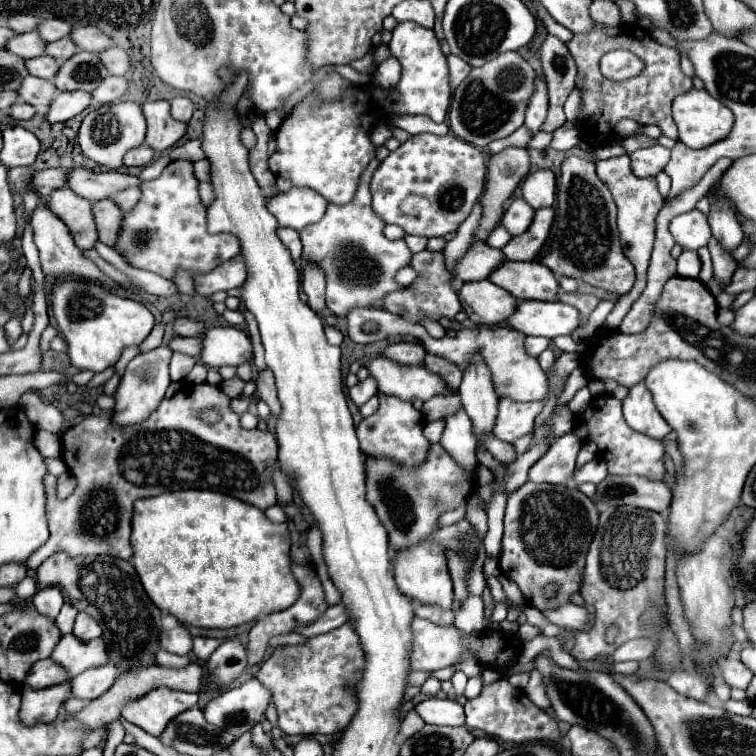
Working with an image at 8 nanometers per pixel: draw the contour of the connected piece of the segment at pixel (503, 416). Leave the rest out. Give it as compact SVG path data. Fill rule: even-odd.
M506 396L498 404L498 416L494 424L494 436L514 444L520 436L528 434L534 426L534 418L540 414L548 398L538 402L514 402Z

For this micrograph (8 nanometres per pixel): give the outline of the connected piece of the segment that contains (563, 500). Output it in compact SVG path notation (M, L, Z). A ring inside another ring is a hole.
M526 482L508 496L500 570L518 584L530 606L540 612L556 610L570 604L572 594L580 592L584 560L598 528L598 516L600 512L596 504L570 486ZM550 582L560 586L554 600L546 600L542 592L542 588Z

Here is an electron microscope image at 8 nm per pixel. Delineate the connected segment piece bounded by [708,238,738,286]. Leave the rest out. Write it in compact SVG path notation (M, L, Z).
M710 238L710 242L708 242L708 250L710 250L712 262L714 262L714 276L722 282L722 286L726 286L728 280L732 278L734 270L738 268L738 264L728 252L724 252L724 248L720 248L720 244L716 244L714 238Z

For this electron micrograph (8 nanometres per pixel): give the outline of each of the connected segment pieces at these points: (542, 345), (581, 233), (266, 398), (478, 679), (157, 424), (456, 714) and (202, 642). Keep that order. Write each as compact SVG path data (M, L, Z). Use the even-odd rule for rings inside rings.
M526 336L526 342L524 342L526 352L534 358L538 358L540 352L544 352L548 348L548 344L550 344L550 340L544 340L544 338L538 338L538 336Z
M568 156L562 162L554 210L556 218L548 238L548 250L538 258L538 262L548 266L556 278L568 276L616 296L628 294L634 286L634 266L622 252L616 228L616 204L610 190L600 184L594 162L580 156Z
M264 370L258 374L258 380L256 380L256 386L258 386L258 396L262 402L266 402L270 406L270 412L272 416L278 416L280 414L280 400L276 396L276 384L274 384L274 376L270 370Z
M472 676L466 682L466 690L464 690L464 698L476 698L480 694L482 688L482 676Z
M188 384L188 388L182 388L178 390L172 398L164 398L162 404L158 406L158 410L144 422L144 424L138 424L138 426L126 426L126 428L118 428L118 426L112 426L108 420L110 420L110 412L102 412L100 416L86 416L80 424L64 430L60 434L60 440L62 440L62 460L66 464L70 464L70 472L74 474L76 478L76 490L66 498L66 500L58 500L55 495L55 487L53 483L45 483L45 476L43 483L46 489L46 518L48 518L48 528L50 528L50 538L48 542L36 550L36 554L32 554L28 558L28 566L30 568L38 568L44 558L56 554L56 552L66 552L68 556L96 556L96 554L110 554L114 558L122 558L122 560L128 560L132 556L132 548L130 548L130 518L132 518L132 504L134 500L138 498L148 498L148 496L158 496L158 494L164 494L164 492L170 492L170 490L184 490L184 488L194 488L194 490L214 490L214 492L222 492L222 494L228 494L232 498L238 498L242 502L248 502L260 510L266 510L268 506L276 504L276 490L272 486L272 470L270 470L270 462L274 460L276 452L278 452L278 444L276 444L276 438L272 432L262 432L262 430L244 430L240 426L240 416L234 414L230 408L228 408L228 402L230 398L216 386L212 384ZM206 408L214 408L220 412L220 420L216 424L208 424L204 420L200 420L200 412L206 410Z
M426 698L414 706L414 710L420 714L420 718L426 724L436 726L464 726L464 708L460 702L452 698Z
M194 638L194 654L196 654L196 658L198 660L208 660L210 658L210 654L218 648L218 644L220 644L220 640L216 640L216 638Z

